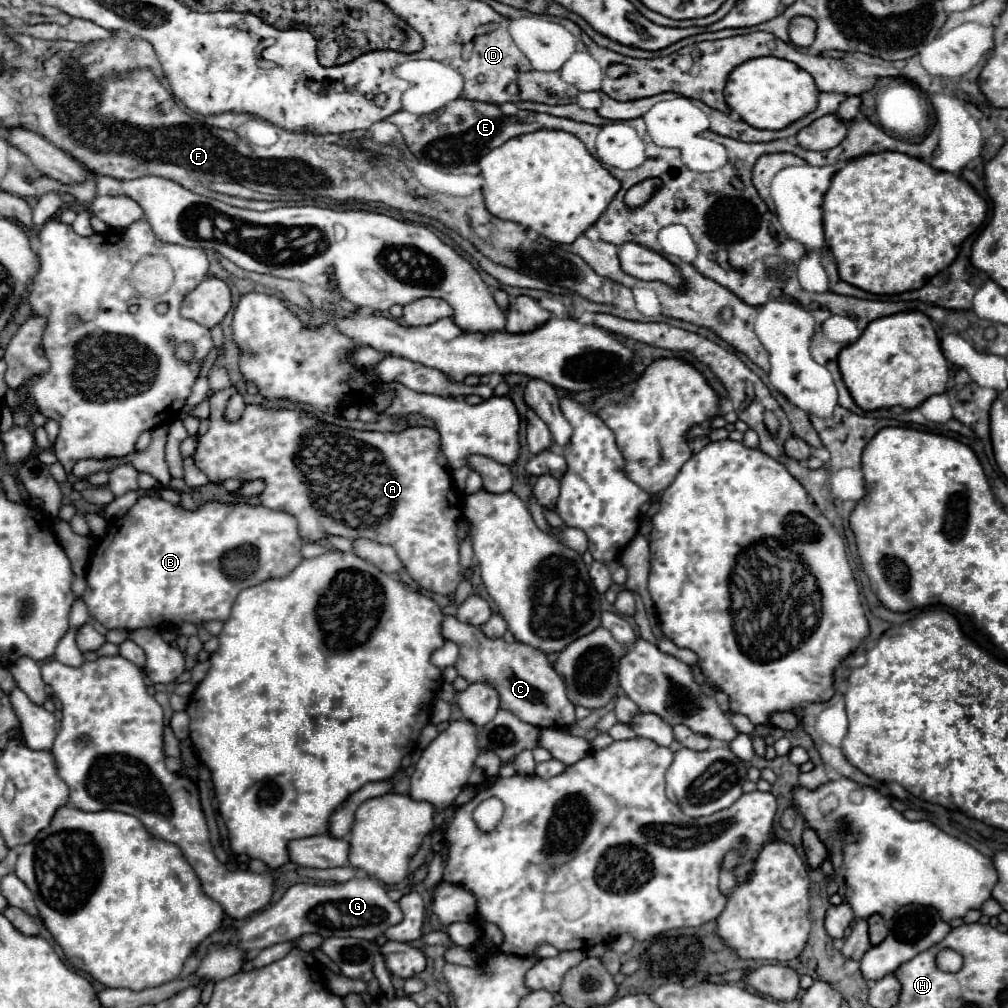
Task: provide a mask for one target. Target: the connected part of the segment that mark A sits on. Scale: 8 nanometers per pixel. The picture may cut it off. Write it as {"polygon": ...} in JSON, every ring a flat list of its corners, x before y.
{"polygon":[[232,387,212,393,212,397,210,397,210,427,200,437,200,441,196,445,196,451,194,451,194,461,196,461,196,465,200,465,200,471,204,471,208,481,224,483,226,479,244,479,244,481,264,479,266,481,266,489,260,495,260,503,270,507,270,509,286,509,286,513,292,513,298,519,298,523,300,523,300,533,302,533,304,539,318,541,318,539,324,539,324,535,332,533,332,535,340,535,340,537,346,537,346,539,366,537,366,539,390,545,390,547,394,547,394,551,396,551,398,559,402,561,402,565,406,567,408,575,420,587,424,587,428,591,434,591,434,593,440,593,440,595,450,595,450,593,456,591,456,587,458,587,458,583,462,579,460,577,462,567,460,567,460,557,458,557,458,543,460,541,456,537,456,527,458,527,458,521,462,517,462,505,460,505,460,493,456,493,456,485,454,485,452,473,446,471,436,461,438,451,440,451,440,433,436,429,432,429,432,427,410,427,410,429,404,429,400,433,350,431,350,429,344,429,344,427,338,427,338,425,320,423,320,421,316,421,314,417,310,417,310,415,306,415,302,411,294,411,294,409,276,411,276,409,264,409,264,407,258,407,258,405,246,405,246,411,244,411,242,419,236,421,236,423,230,423,230,421,224,419,224,407,226,407,228,399,234,393,236,393,236,389,232,389]]}

